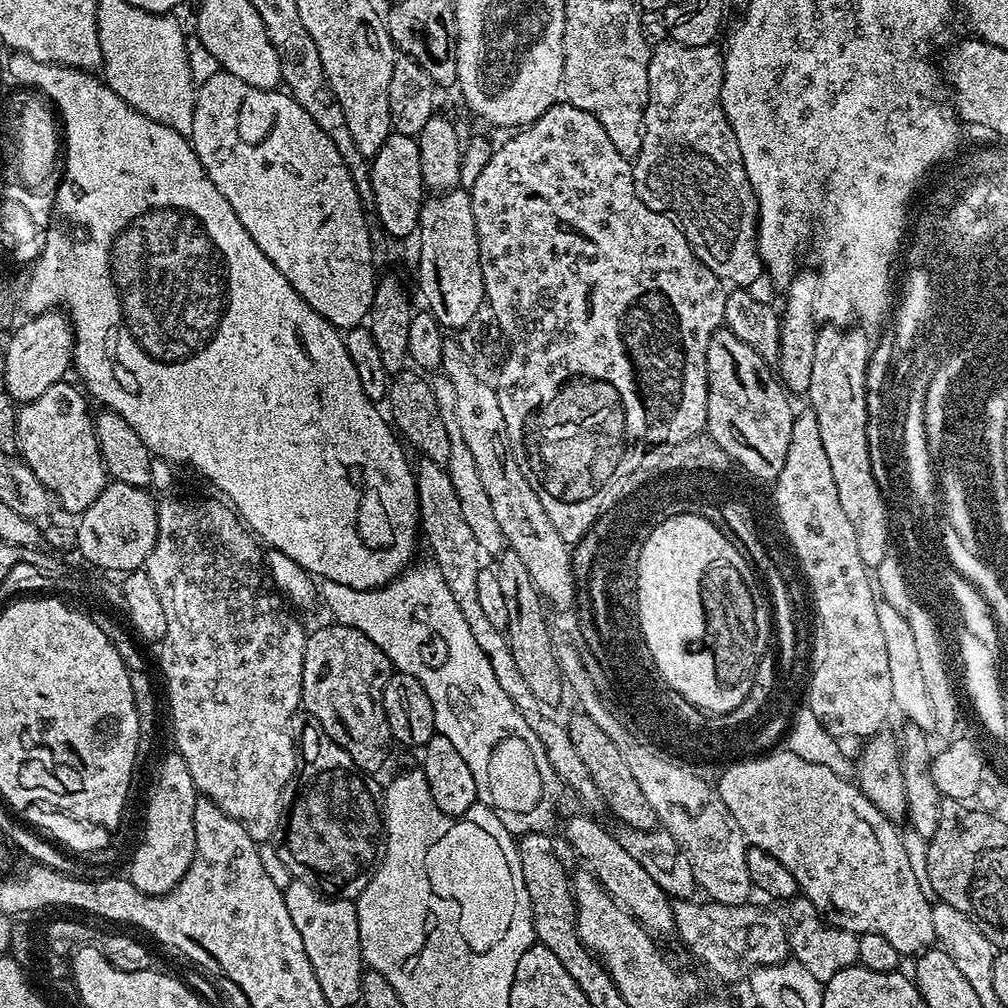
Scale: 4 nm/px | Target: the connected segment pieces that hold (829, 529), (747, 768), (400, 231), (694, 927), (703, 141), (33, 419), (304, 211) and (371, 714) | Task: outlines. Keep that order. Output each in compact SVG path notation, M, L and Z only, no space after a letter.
M804 410L801 416L799 413L793 419L790 453L779 492L780 511L793 544L796 544L797 552L804 561L802 571L807 570L808 576L811 576L820 607L820 620L817 634L812 637L810 671L806 679L806 707L832 736L871 738L883 729L880 727L887 722L888 715L894 712L890 690L890 658L886 658L886 638L882 638L882 626L878 622L878 596L874 591L874 580L870 569L862 562L862 554L858 554L854 526L850 526L850 518L846 518L846 510L842 510L842 502L838 502L838 486L834 486L834 473L826 458L826 446L822 446L818 418L811 410Z
M798 754L784 755L733 768L724 778L723 792L743 825L749 845L774 854L794 874L800 892L829 924L857 934L880 934L904 958L927 952L937 943L933 901L918 872L916 877L912 869L912 860L896 829L899 827L883 816L851 779L834 774L826 766L818 766L818 762L806 762Z
M393 131L382 142L382 150L371 157L374 196L377 199L376 215L389 237L397 238L419 229L420 207L426 199L426 189L422 178L422 158L417 137L403 136Z
M680 898L673 903L674 922L676 923L675 935L680 935L680 940L696 955L696 960L712 976L725 980L728 984L747 981L754 970L771 964L782 964L789 959L788 926L783 915L771 912L768 908L759 908L755 902L746 904L717 904L703 902L695 904L695 899Z
M665 42L652 48L650 70L648 71L648 104L644 108L642 150L634 158L632 173L634 174L634 186L638 198L642 198L642 202L646 202L646 206L650 206L650 210L662 212L664 215L672 217L680 225L680 229L683 230L684 237L690 242L694 254L719 280L723 280L732 286L747 286L750 282L754 282L754 278L765 275L764 264L760 260L760 252L756 249L758 206L756 205L756 195L750 186L750 178L746 174L746 166L742 162L742 150L738 150L738 138L734 138L734 130L720 105L723 81L724 54L716 44L682 46L681 44Z
M61 382L50 386L50 390L38 394L38 398L34 398L29 404L19 405L16 414L16 446L19 458L28 464L30 470L38 476L39 482L49 489L55 503L61 504L68 512L79 514L87 510L90 502L98 498L98 494L102 494L102 490L110 482L110 477L98 446L94 412L93 409L88 409L89 397L77 385L76 389L68 383Z
M217 70L210 78L206 78L195 91L196 105L193 114L193 130L190 135L192 148L198 154L200 164L206 170L210 182L214 182L214 186L218 186L218 190L222 194L222 198L226 198L226 202L230 202L230 206L234 206L234 214L238 214L238 222L242 222L242 226L246 226L250 238L254 238L254 242L258 242L258 250L262 250L262 254L266 254L266 258L270 258L270 262L274 262L274 266L278 270L282 270L286 282L290 282L290 286L294 286L294 290L298 290L301 298L314 310L318 310L318 314L322 314L322 318L326 318L335 328L341 330L361 327L367 321L369 312L372 311L376 293L378 273L376 273L375 266L372 265L372 238L374 236L364 215L364 208L362 202L359 201L354 182L351 180L350 171L342 162L337 147L287 91L250 86L246 82L242 82L242 78L234 78L234 74L223 70Z
M327 623L307 633L302 662L302 708L354 758L361 772L376 774L388 760L388 747L394 744L383 704L383 692L394 669L388 655L362 630Z

